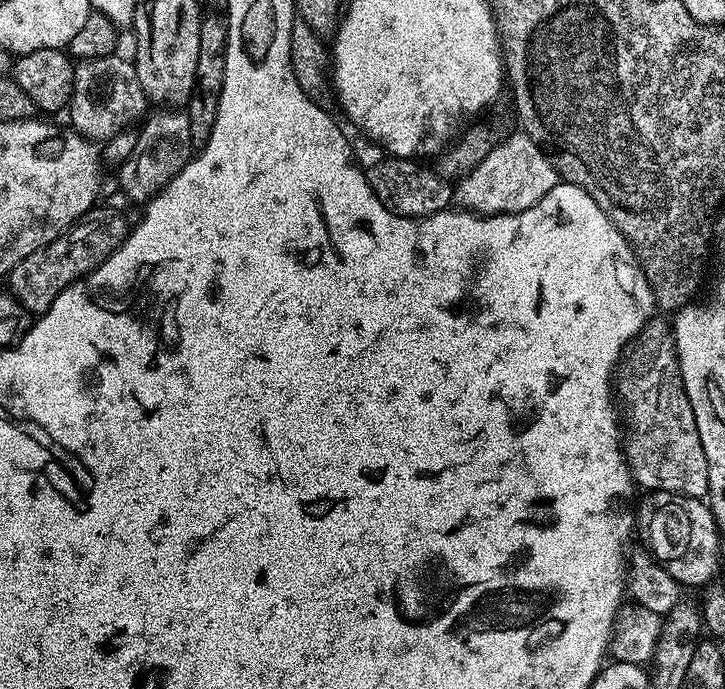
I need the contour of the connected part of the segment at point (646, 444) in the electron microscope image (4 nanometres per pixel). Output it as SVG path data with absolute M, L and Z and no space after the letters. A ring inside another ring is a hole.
M653 318L644 324L640 333L631 341L630 347L623 353L622 363L614 376L614 392L620 395L620 404L624 407L624 418L622 414L622 453L624 461L628 464L628 473L637 485L640 484L644 490L653 492L673 492L683 496L695 496L704 498L708 495L708 463L706 462L706 450L702 450L702 438L698 438L698 422L694 418L694 410L690 406L690 398L686 398L686 390L682 382L682 374L676 357L676 340L672 337L671 327L663 324L659 318Z

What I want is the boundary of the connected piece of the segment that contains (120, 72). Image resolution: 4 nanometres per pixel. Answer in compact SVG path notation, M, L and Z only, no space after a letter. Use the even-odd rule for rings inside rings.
M113 54L106 58L81 60L75 65L75 70L74 90L66 116L72 119L71 127L84 139L107 142L113 136L127 133L131 129L128 127L132 123L135 125L145 115L144 107L149 107L150 101L142 90L140 74L133 61L131 64L130 61L123 60L120 54Z

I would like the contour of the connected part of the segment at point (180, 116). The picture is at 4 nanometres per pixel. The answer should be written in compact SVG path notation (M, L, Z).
M180 110L156 111L160 112L154 113L152 117L149 115L139 125L141 128L136 136L134 150L130 158L126 158L126 162L118 168L120 172L119 191L123 192L132 202L136 200L147 202L159 194L184 169L194 155L194 141L190 134L190 122L187 115Z

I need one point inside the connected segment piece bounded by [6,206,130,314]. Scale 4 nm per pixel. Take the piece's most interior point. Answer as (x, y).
(36, 282)

